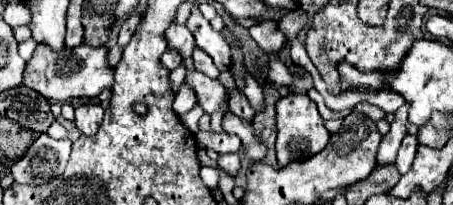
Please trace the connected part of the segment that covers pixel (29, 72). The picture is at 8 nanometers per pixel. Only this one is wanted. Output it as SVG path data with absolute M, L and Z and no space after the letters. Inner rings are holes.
M38 45L34 57L26 65L24 81L26 87L36 89L40 95L52 101L68 101L76 97L98 97L104 89L112 89L114 85L114 67L108 63L106 47L90 47L78 45L74 49L52 51L48 45Z

